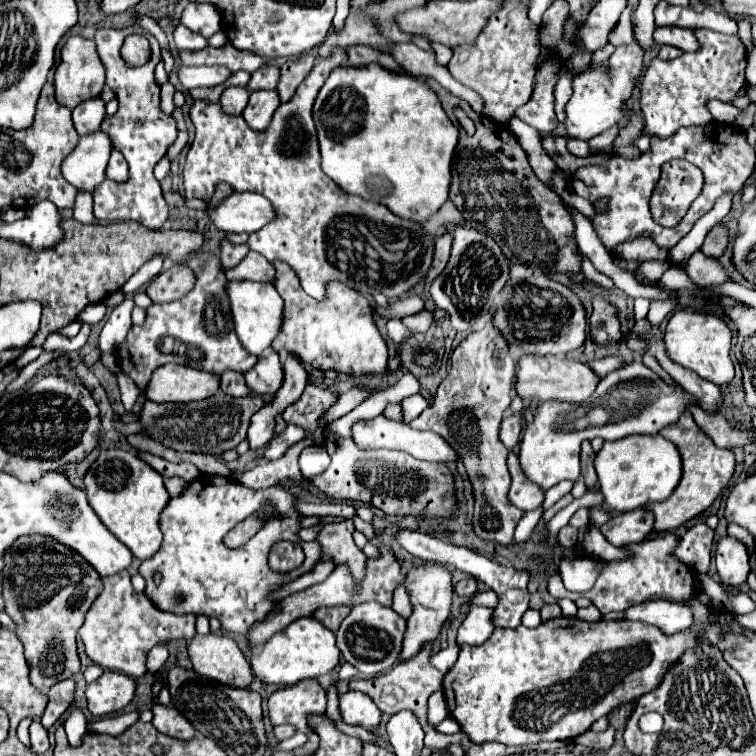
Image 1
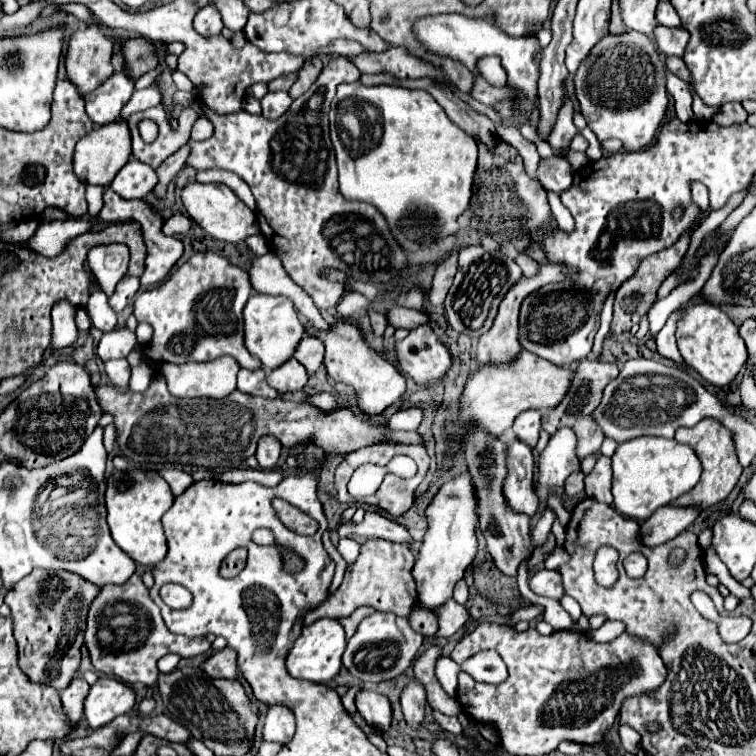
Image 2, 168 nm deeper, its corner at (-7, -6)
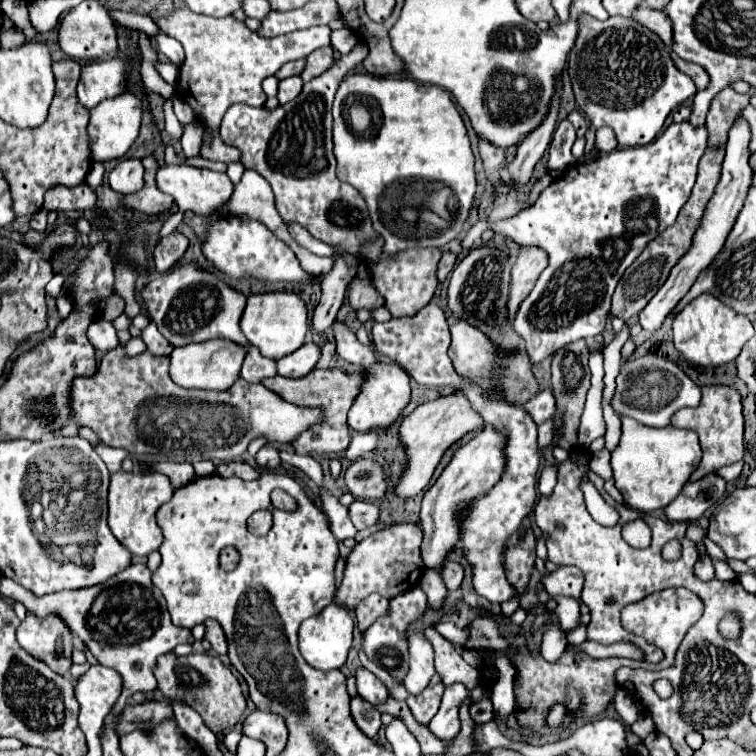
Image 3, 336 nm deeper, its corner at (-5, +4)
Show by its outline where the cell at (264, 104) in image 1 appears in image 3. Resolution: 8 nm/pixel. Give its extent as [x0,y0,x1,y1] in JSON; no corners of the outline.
[278,76,302,104]

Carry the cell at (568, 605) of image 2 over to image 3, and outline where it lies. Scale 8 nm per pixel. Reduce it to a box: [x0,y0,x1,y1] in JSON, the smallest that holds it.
[552,596,580,632]

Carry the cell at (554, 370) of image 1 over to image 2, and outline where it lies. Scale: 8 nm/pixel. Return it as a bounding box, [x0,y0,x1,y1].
[442,350,572,470]

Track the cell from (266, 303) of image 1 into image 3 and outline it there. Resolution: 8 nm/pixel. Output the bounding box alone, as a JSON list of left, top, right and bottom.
[240,292,308,360]

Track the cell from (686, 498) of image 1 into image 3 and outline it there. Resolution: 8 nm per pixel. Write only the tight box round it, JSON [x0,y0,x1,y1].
[672,386,744,482]

